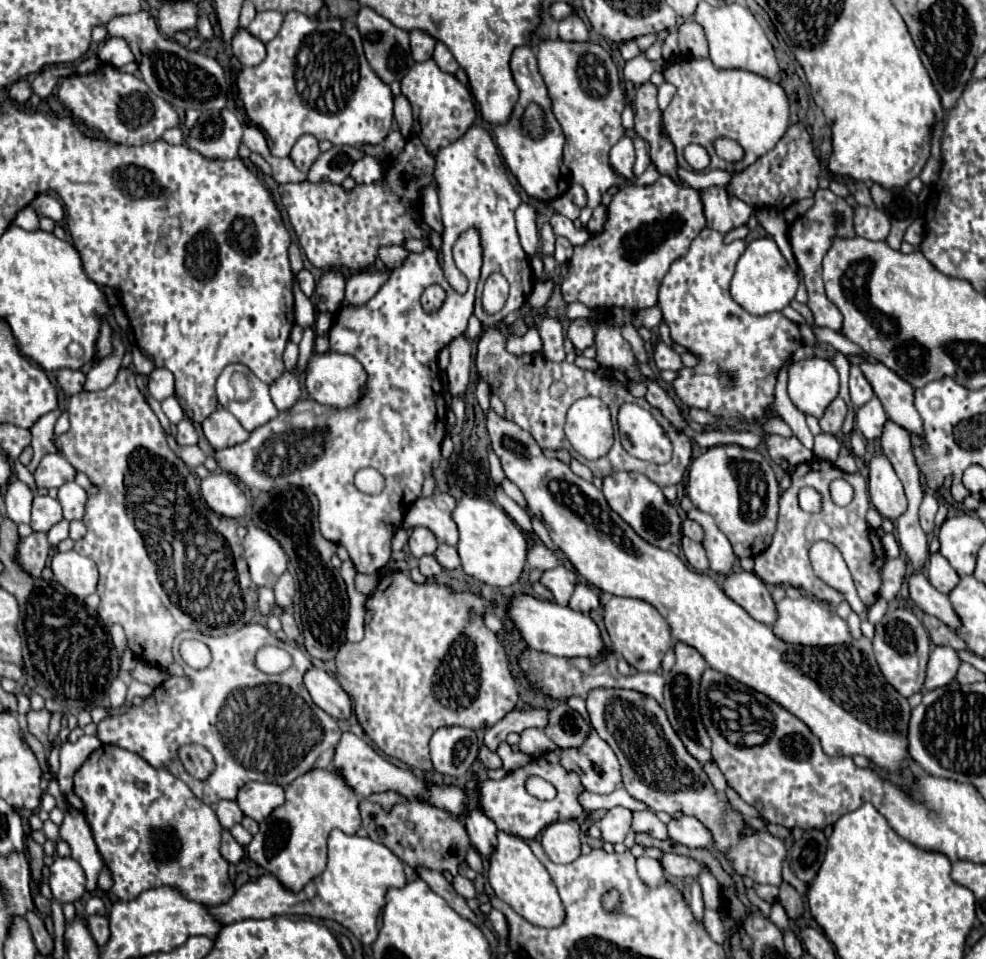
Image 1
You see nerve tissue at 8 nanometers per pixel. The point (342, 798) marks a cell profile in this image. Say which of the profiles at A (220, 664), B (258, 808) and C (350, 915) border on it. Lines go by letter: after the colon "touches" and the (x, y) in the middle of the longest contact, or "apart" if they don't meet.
A: touches (306, 773)
B: touches (276, 807)
C: touches (323, 868)

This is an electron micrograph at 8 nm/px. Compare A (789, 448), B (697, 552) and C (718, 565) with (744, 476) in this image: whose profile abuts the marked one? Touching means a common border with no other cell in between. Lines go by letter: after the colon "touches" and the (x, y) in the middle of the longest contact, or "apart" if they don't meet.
A: touches (768, 457)
B: apart
C: touches (719, 529)

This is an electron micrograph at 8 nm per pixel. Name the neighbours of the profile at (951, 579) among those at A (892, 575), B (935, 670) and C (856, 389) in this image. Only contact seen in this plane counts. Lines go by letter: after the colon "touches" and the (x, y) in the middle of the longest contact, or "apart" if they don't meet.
A: apart
B: apart
C: apart

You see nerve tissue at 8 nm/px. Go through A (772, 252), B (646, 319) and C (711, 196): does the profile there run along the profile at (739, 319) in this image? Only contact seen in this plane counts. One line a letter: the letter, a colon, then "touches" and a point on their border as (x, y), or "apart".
A: touches (739, 303)
B: touches (661, 311)
C: touches (715, 229)

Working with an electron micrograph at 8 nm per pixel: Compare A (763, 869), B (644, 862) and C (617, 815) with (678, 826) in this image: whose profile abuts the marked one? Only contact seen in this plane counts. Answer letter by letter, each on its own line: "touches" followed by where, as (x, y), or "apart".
A: touches (703, 825)
B: apart
C: apart

